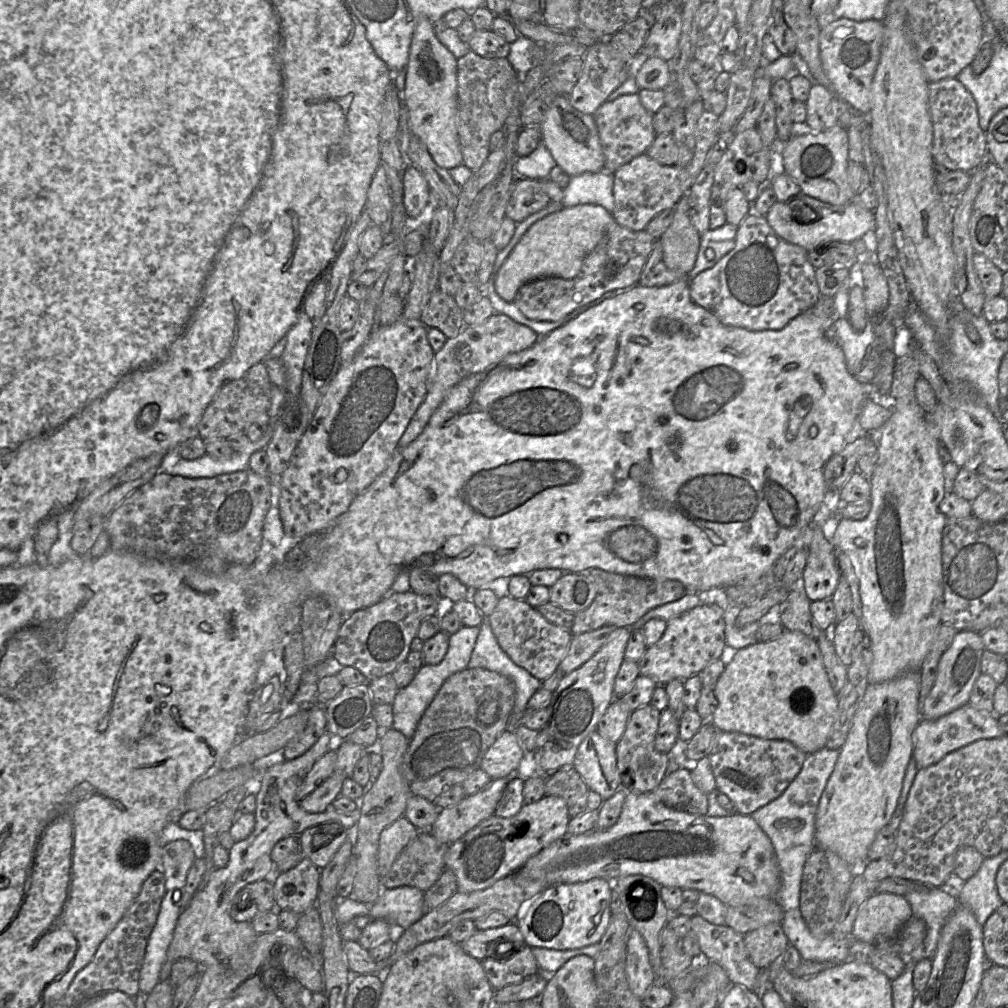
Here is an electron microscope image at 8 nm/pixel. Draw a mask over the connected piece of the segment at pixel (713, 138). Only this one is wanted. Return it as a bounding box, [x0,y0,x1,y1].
[613,110,719,230]

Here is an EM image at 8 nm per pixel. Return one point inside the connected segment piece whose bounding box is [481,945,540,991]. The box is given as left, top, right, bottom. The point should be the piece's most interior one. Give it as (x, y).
(521, 964)

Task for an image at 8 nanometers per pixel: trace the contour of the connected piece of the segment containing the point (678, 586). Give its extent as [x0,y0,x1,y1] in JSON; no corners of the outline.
[570,568,687,636]

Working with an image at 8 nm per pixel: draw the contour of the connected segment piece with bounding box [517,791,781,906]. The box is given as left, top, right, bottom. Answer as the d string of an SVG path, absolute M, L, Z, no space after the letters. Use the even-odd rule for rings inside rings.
M653 791L626 792L622 812L612 827L605 830L596 828L578 835L566 833L530 857L517 871L547 886L585 882L593 878L615 881L629 875L643 875L662 886L695 889L713 895L727 906L747 905L753 898L774 898L781 882L772 842L750 815L737 812L724 817L691 814L664 805Z

